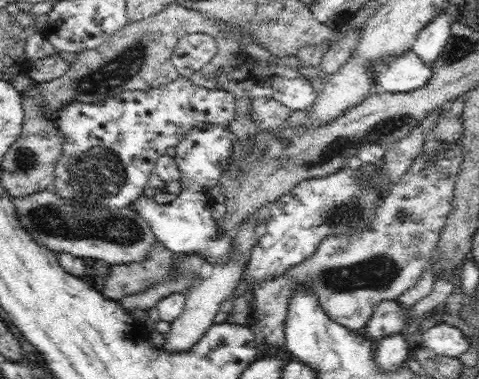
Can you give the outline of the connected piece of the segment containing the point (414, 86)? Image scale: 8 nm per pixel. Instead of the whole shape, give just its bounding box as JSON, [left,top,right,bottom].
[373,50,432,93]

